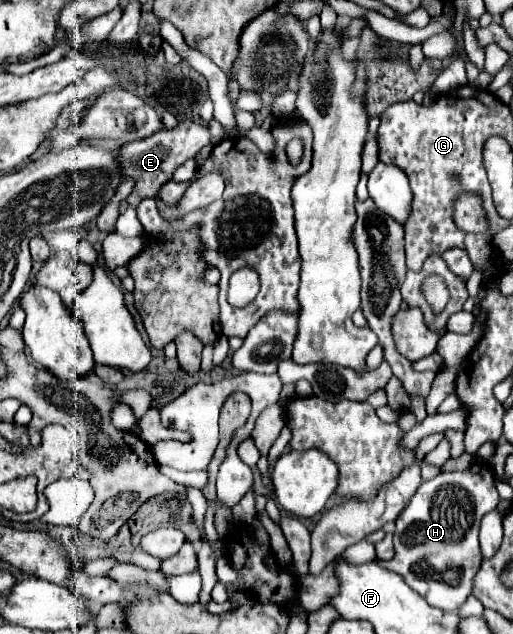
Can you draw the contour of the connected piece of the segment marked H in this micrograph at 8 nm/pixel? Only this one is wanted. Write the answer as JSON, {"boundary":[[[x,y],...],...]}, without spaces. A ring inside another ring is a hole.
{"boundary":[[[475,460],[463,472],[443,472],[423,482],[397,518],[397,530],[393,534],[395,558],[379,564],[399,574],[431,606],[455,612],[469,598],[475,574],[483,562],[479,522],[497,504],[495,474],[481,460]]]}

